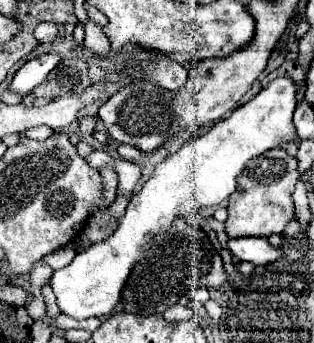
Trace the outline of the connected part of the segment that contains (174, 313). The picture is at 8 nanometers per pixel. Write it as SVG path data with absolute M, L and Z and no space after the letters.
M172 305L168 307L168 311L164 311L164 319L166 321L188 321L192 319L192 309L184 307L184 305Z

